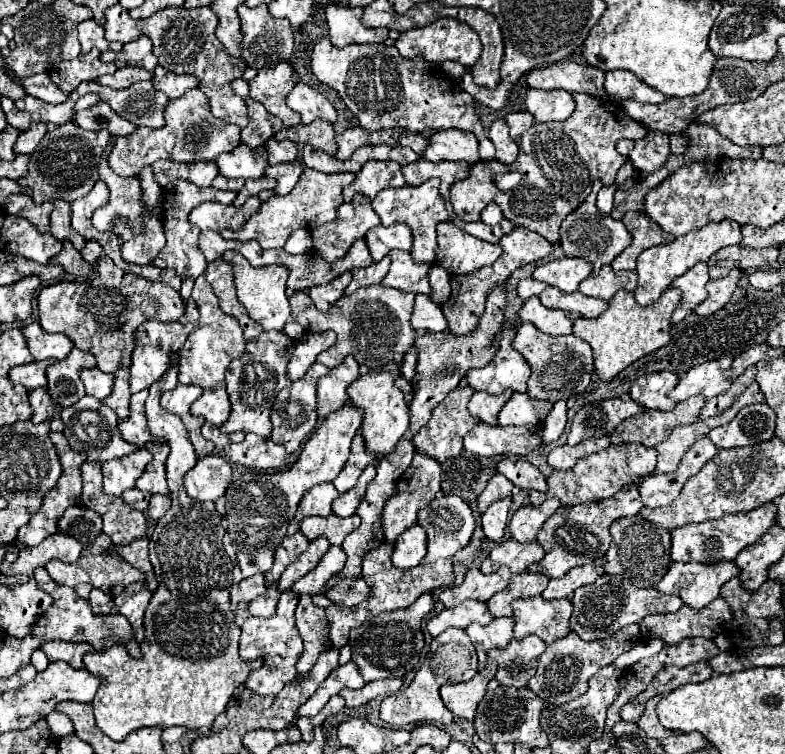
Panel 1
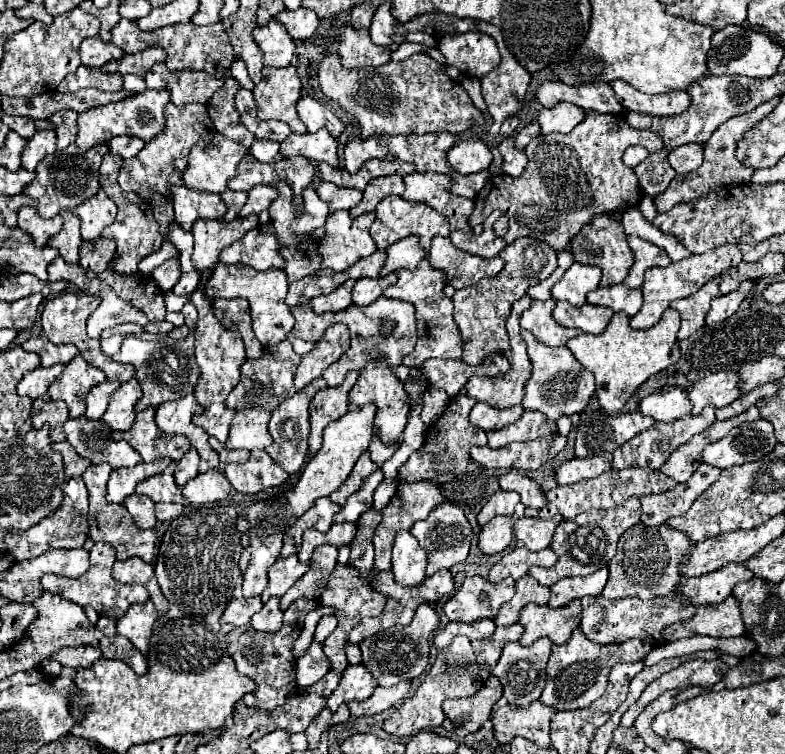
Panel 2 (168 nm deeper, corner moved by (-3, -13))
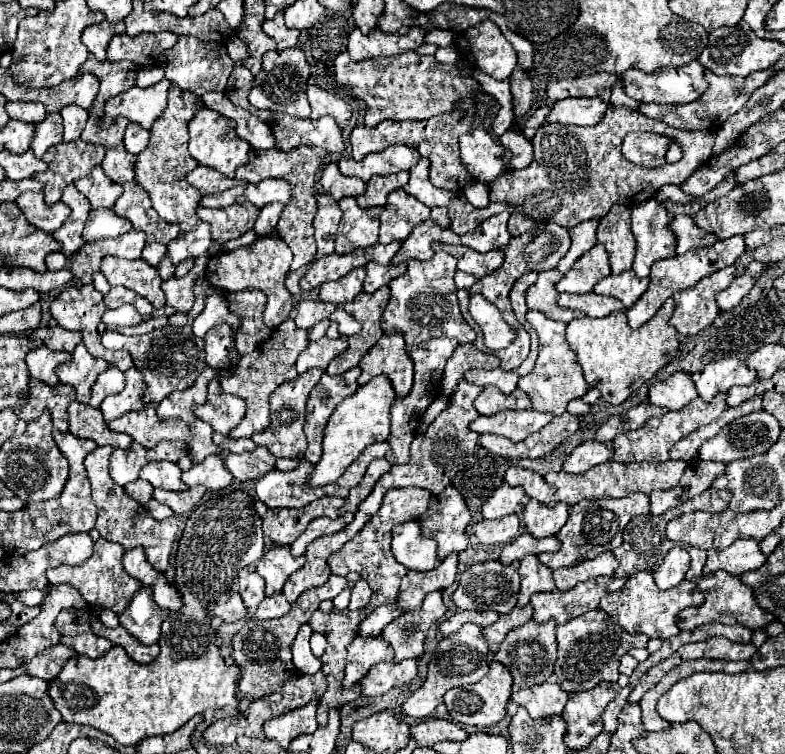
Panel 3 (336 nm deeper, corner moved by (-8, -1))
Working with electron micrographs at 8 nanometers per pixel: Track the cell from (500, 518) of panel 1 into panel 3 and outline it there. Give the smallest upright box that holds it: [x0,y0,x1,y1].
[472,515,518,545]

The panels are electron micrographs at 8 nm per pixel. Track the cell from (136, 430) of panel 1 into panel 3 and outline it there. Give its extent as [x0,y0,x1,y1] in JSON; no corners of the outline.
[110,403,192,449]

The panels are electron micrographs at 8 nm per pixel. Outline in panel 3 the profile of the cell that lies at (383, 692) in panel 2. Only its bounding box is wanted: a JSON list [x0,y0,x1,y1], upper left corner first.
[360,661,416,697]

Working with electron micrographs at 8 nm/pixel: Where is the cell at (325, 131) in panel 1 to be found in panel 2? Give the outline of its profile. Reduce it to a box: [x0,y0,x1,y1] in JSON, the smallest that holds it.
[279,129,339,167]

